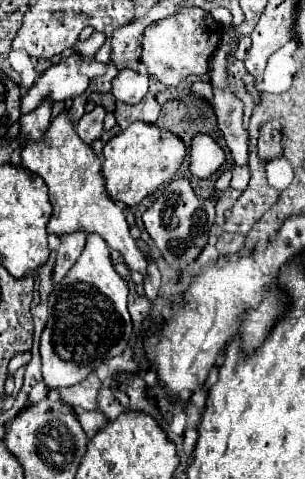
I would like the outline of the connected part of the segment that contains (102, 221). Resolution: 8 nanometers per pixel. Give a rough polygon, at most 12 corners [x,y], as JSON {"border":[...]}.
{"border":[[67,113],[21,167],[43,177],[47,233],[97,233],[147,275],[123,205]]}

